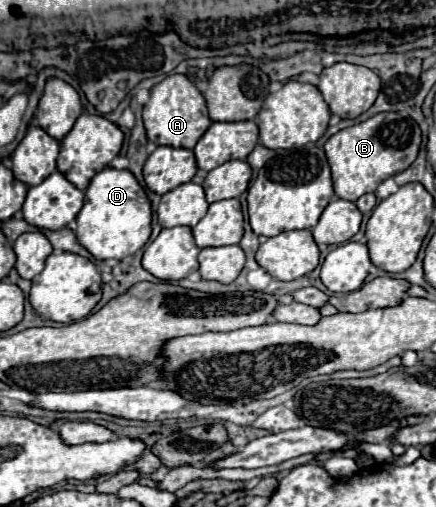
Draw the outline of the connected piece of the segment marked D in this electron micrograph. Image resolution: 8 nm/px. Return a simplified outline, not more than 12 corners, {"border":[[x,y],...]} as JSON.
{"border":[[129,170],[91,178],[75,218],[97,260],[151,236],[151,202]]}

